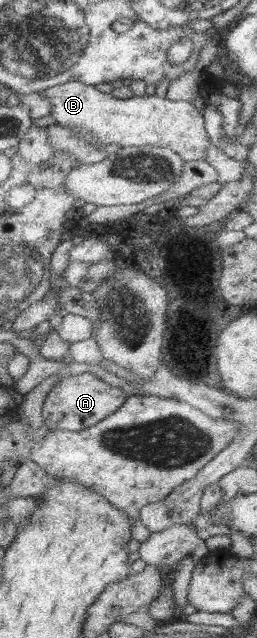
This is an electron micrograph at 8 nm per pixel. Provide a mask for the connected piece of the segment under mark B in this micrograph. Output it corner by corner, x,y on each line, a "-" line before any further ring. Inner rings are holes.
69,81
52,86
42,92
51,103
51,118
57,125
70,128
76,126
84,132
88,143
119,144
119,146
162,146
181,156
184,162
203,160
211,144
205,129
203,113
192,102
169,100
145,94
132,98
116,98
103,93
94,86
79,81

